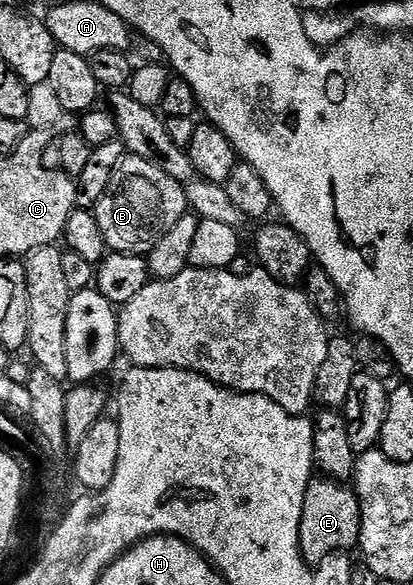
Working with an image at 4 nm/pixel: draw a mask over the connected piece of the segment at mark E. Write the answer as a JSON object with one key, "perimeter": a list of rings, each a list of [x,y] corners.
{"perimeter":[[[323,476],[313,477],[304,493],[302,524],[300,525],[300,555],[309,567],[315,568],[326,556],[348,552],[360,544],[360,500],[355,489]]]}

